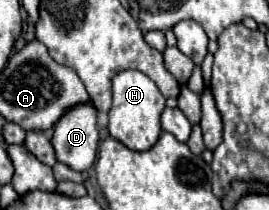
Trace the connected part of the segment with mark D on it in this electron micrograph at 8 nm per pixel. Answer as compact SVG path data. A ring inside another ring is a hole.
M92 101L70 107L54 125L56 159L74 171L88 171L98 149L98 111Z

